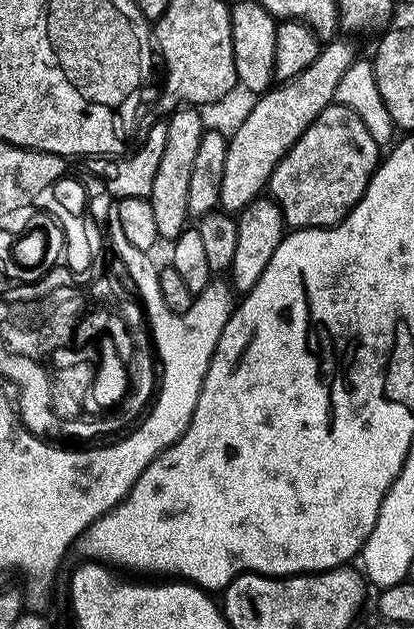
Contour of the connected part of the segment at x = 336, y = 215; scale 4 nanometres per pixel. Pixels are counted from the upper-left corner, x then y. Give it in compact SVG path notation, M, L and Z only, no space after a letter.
M336 101L327 109L323 109L323 113L319 113L314 123L297 138L292 149L278 161L277 168L269 178L268 194L283 213L286 228L320 229L342 223L351 208L363 197L371 177L377 171L377 151L379 145L375 137L367 133L367 125L359 121L359 113L351 113L351 109Z

